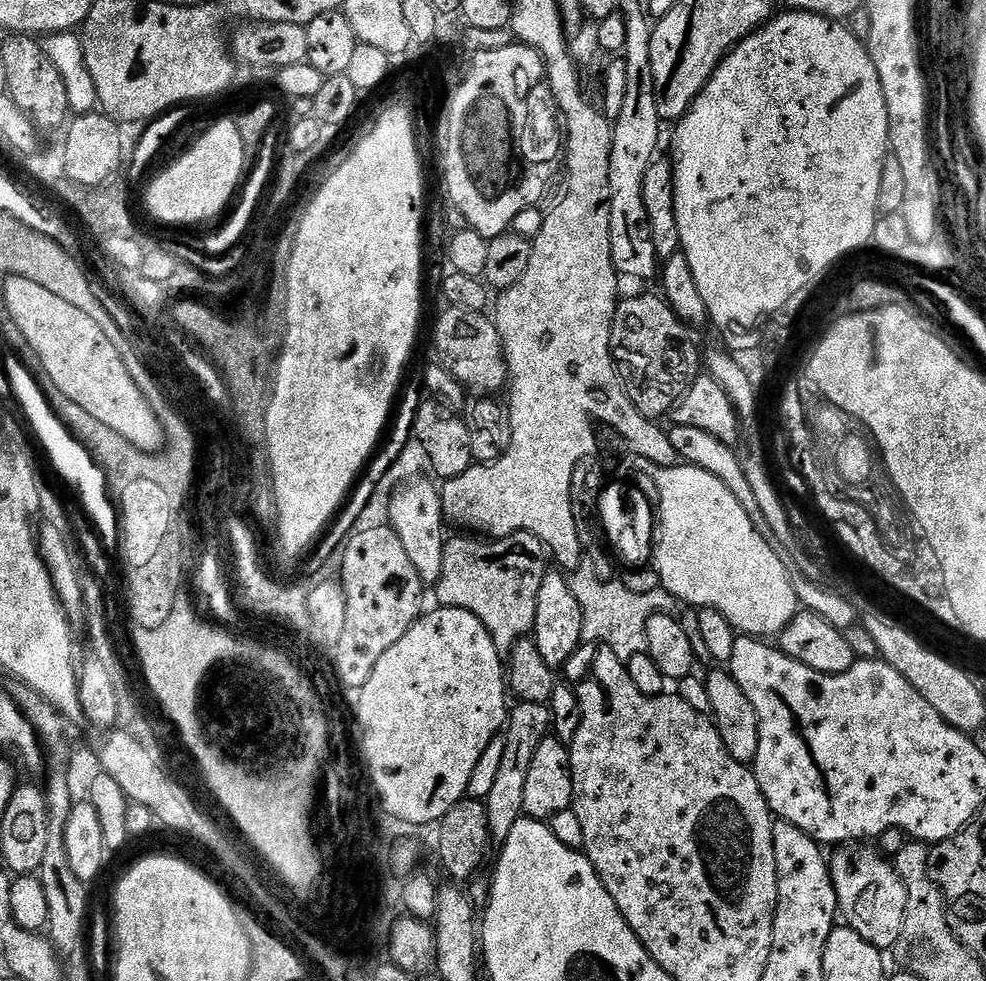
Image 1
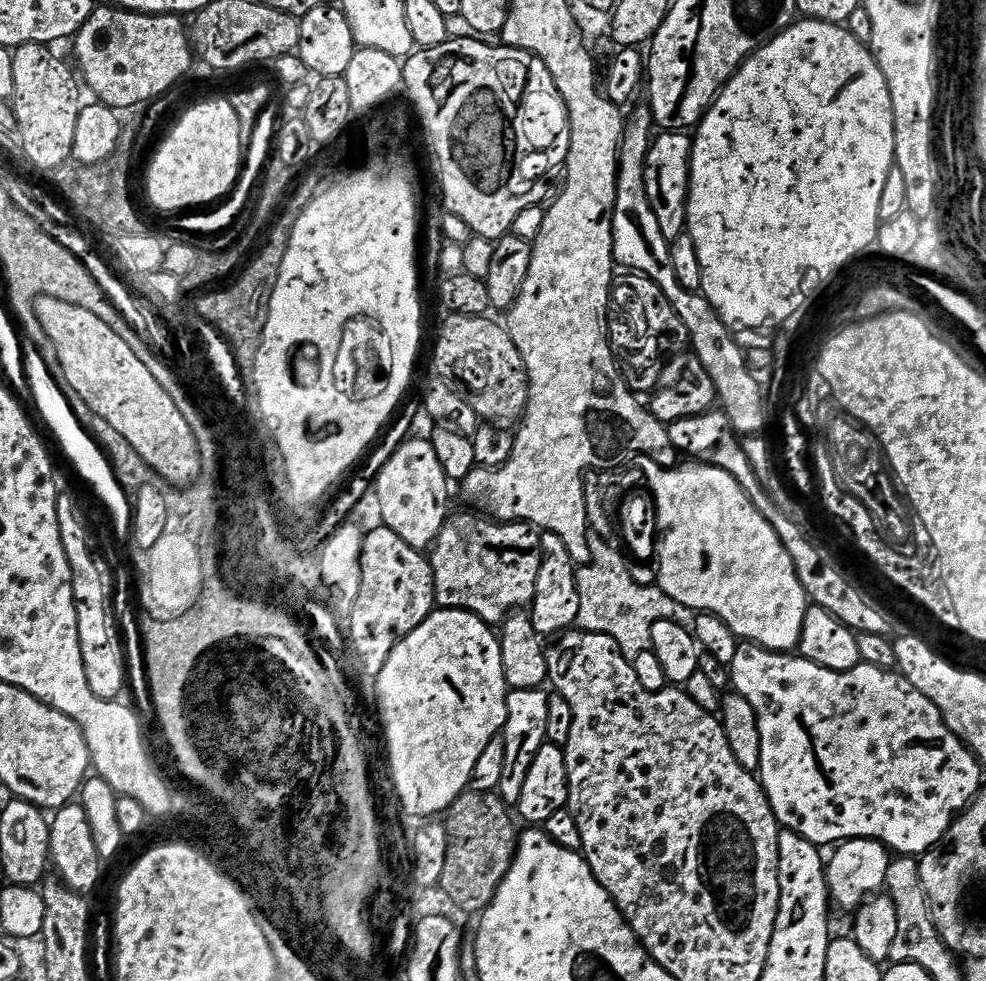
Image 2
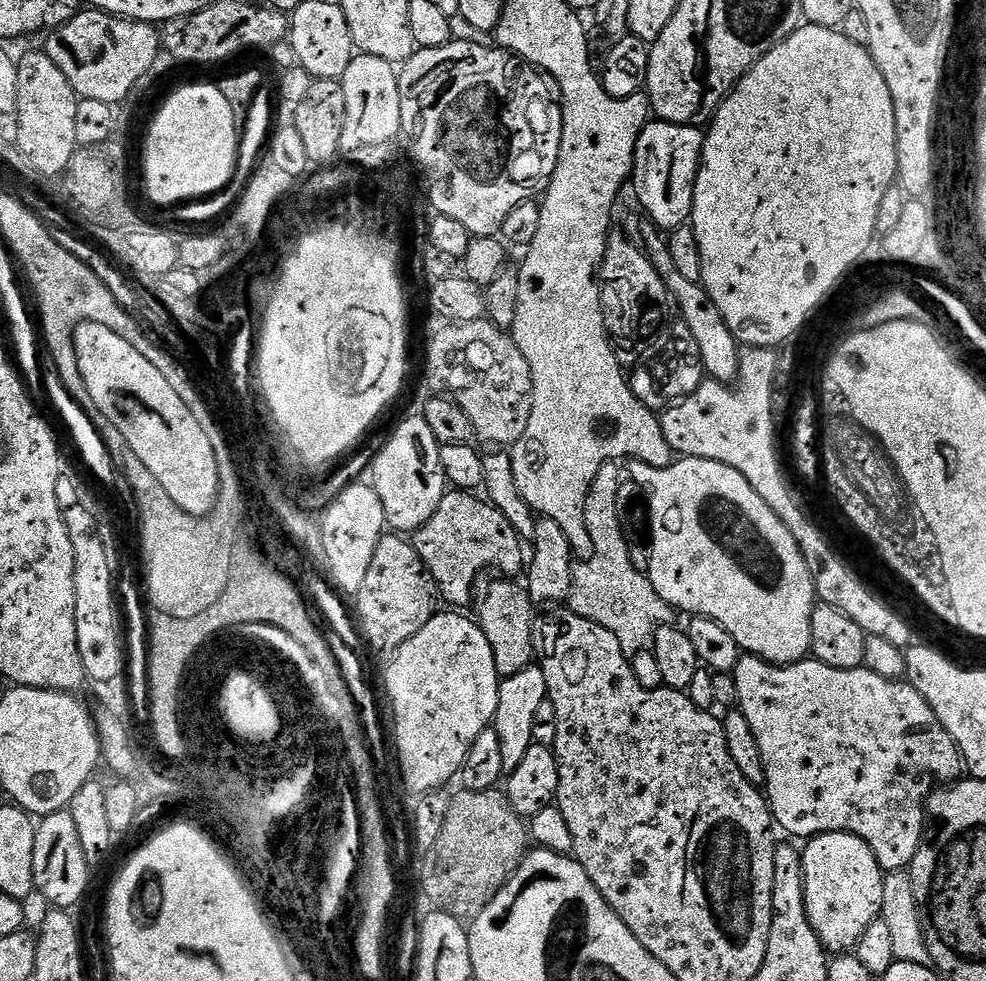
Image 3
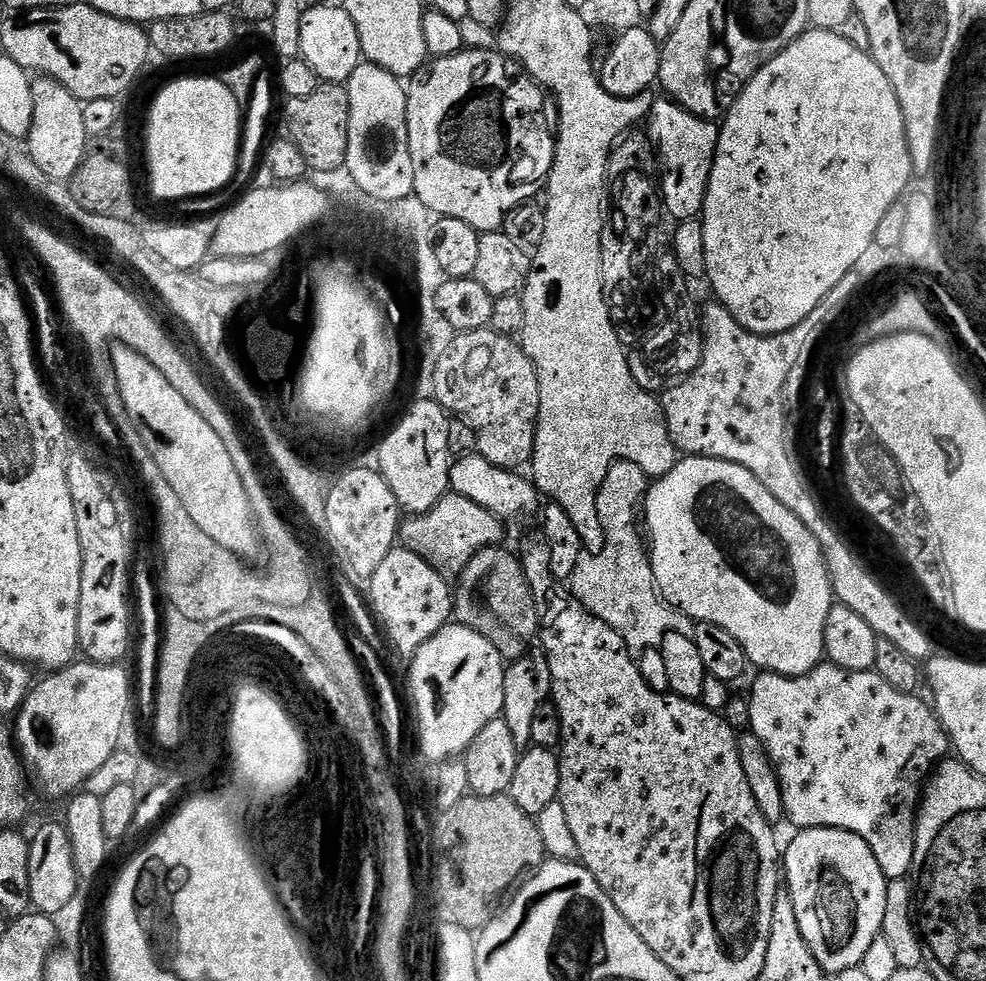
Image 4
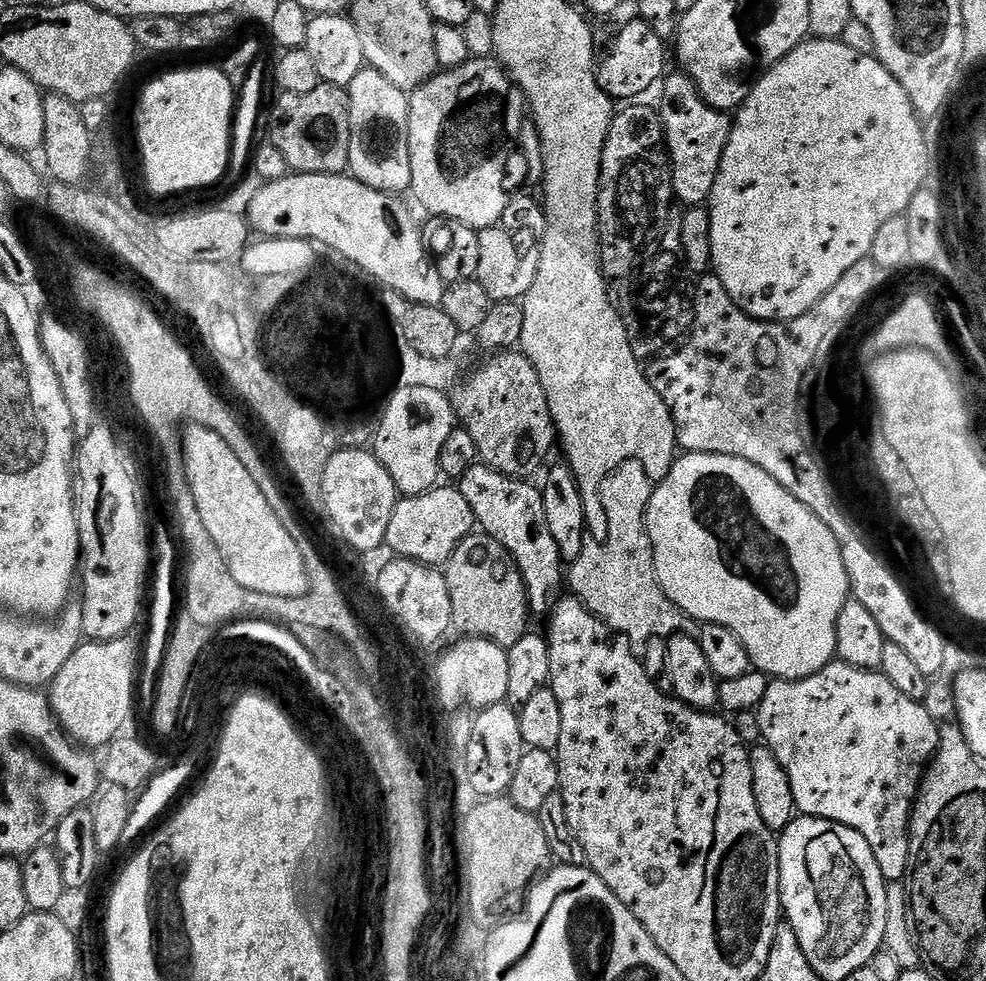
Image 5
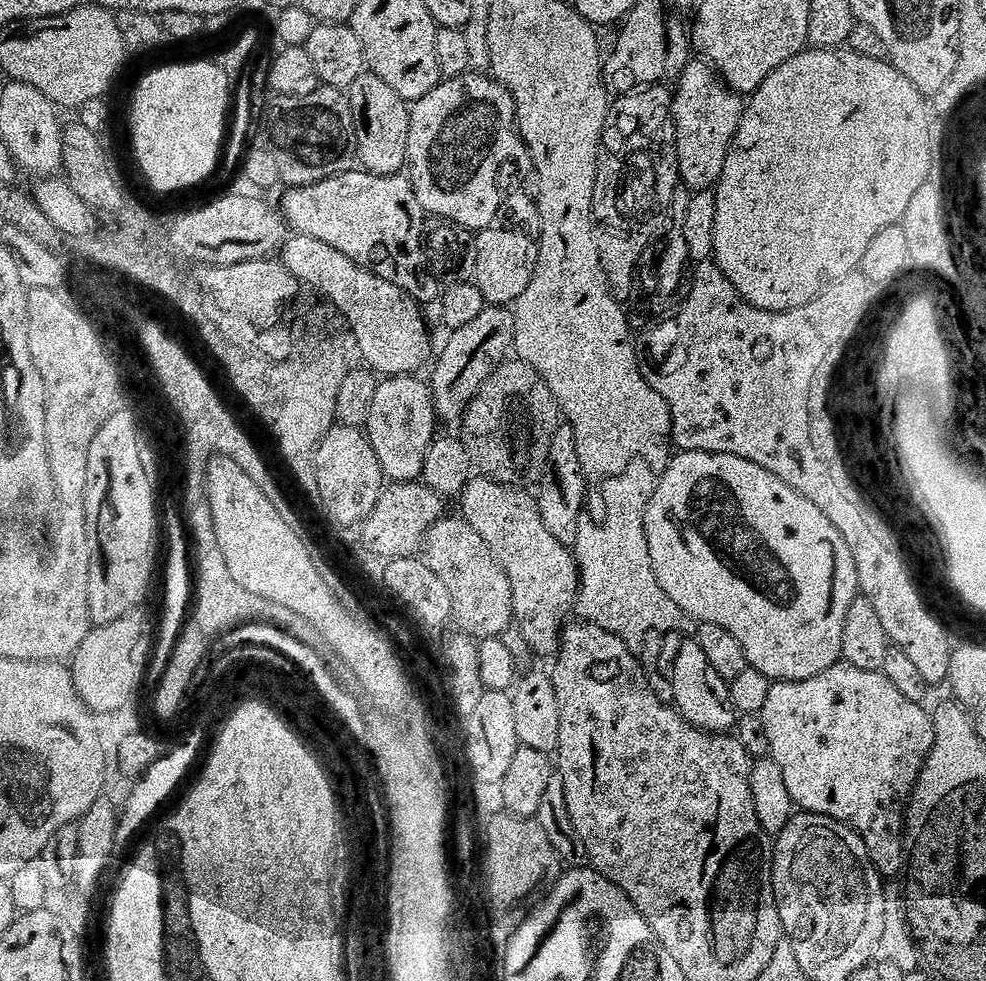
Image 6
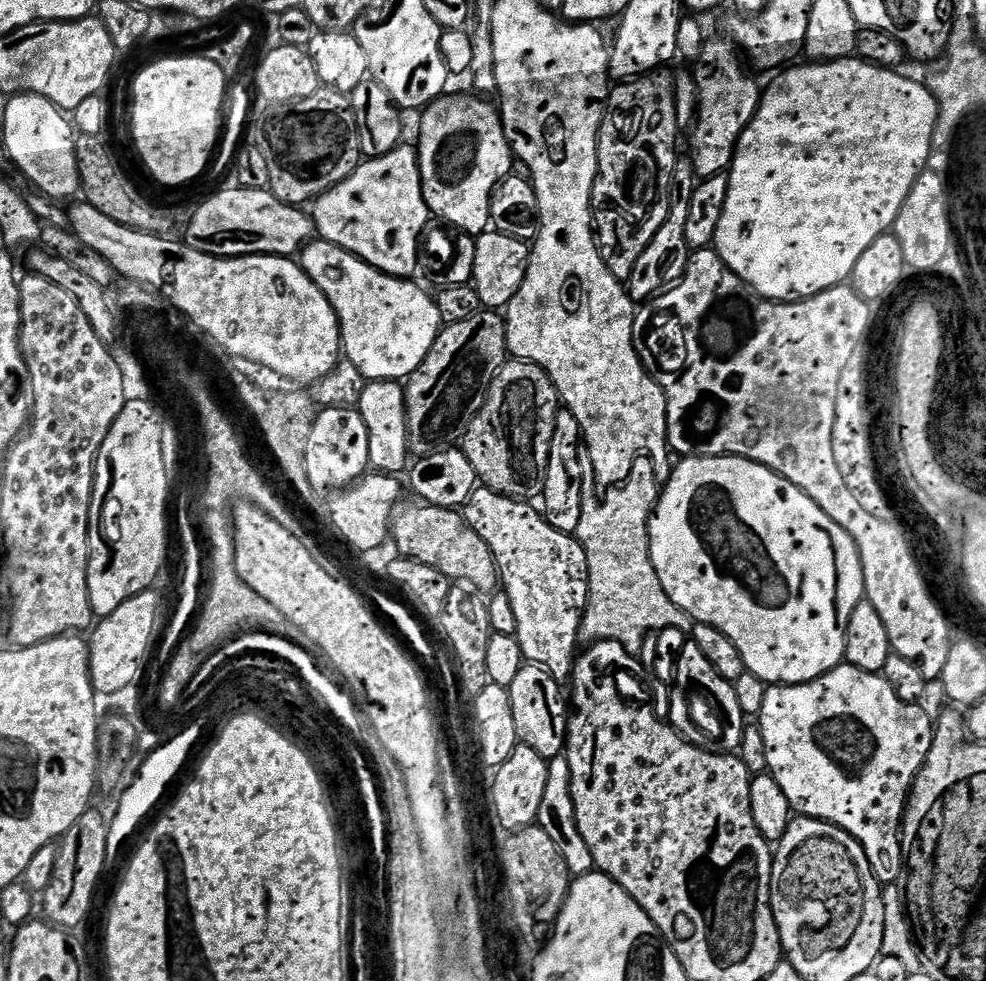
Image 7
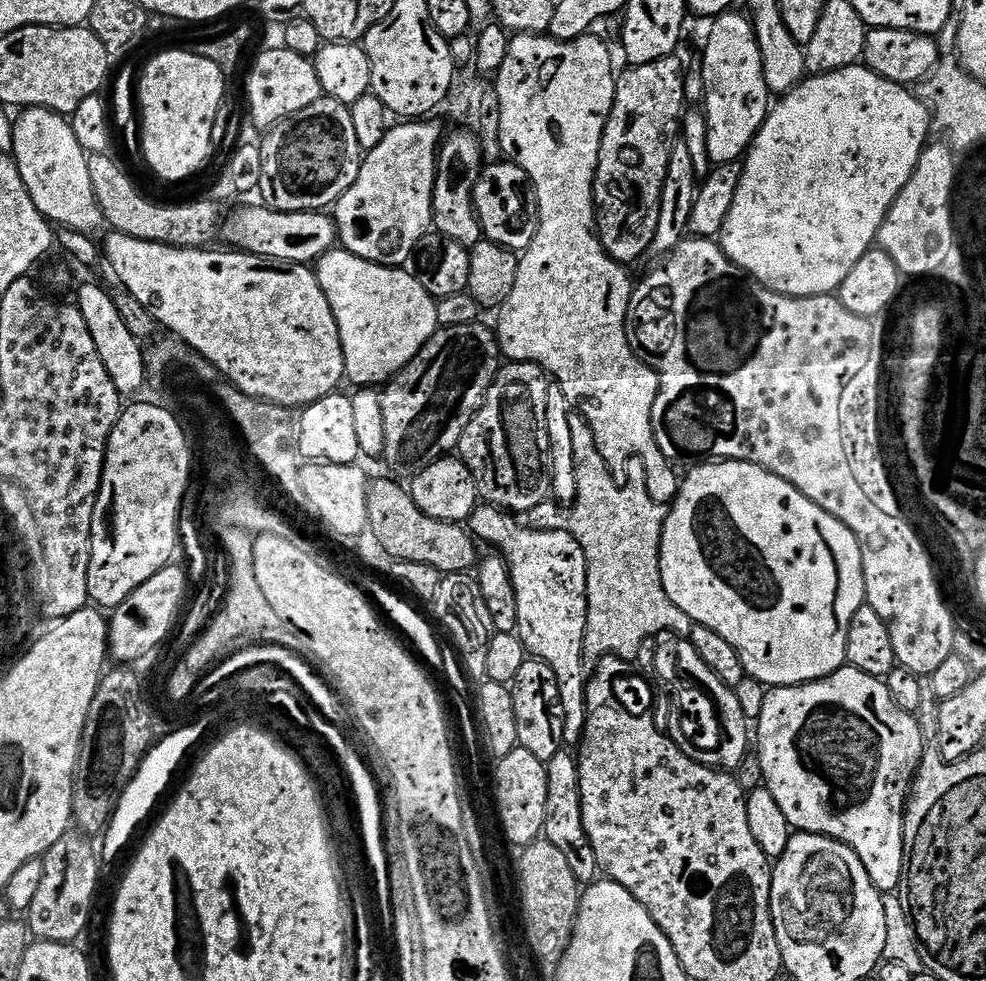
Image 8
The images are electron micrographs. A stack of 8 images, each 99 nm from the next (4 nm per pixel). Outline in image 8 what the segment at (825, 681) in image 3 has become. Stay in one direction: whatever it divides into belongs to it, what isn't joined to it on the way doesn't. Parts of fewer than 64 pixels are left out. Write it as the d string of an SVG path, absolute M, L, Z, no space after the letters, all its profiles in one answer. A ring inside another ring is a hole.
M851 666L839 668L821 680L812 680L808 684L792 684L788 688L772 688L766 698L766 706L762 706L762 714L758 721L760 727L760 753L758 759L764 771L764 784L778 798L778 806L792 824L797 833L809 832L815 836L829 836L831 840L850 846L862 858L870 878L876 883L881 893L889 894L896 887L901 887L906 876L906 841L904 838L904 817L906 805L910 799L913 783L922 767L920 759L924 756L924 732L920 729L917 717L913 713L902 710L898 702L890 694L887 683L881 677L871 676Z

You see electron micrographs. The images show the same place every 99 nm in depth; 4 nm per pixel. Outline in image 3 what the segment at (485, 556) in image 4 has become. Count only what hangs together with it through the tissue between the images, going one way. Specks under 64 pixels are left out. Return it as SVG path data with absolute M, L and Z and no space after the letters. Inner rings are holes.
M496 578L480 600L478 623L482 634L486 634L486 642L490 642L490 650L494 654L494 666L502 678L533 667L534 657L538 652L538 644L534 639L534 629L538 624L537 609L528 597L527 587L520 585L519 588L516 583L517 581L512 578Z

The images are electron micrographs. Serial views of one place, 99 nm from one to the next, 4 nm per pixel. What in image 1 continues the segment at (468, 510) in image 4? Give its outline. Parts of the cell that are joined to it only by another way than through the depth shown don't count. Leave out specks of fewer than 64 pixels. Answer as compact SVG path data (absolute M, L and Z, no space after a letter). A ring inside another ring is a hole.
M515 532L509 536L489 539L487 542L469 538L464 534L456 535L460 536L454 537L453 540L449 539L444 546L440 579L434 584L437 600L435 603L441 608L461 608L477 616L482 626L486 626L496 649L502 654L507 654L519 640L525 639L531 633L534 626L538 610L538 590L542 590L542 582L546 575L544 543L529 532Z

